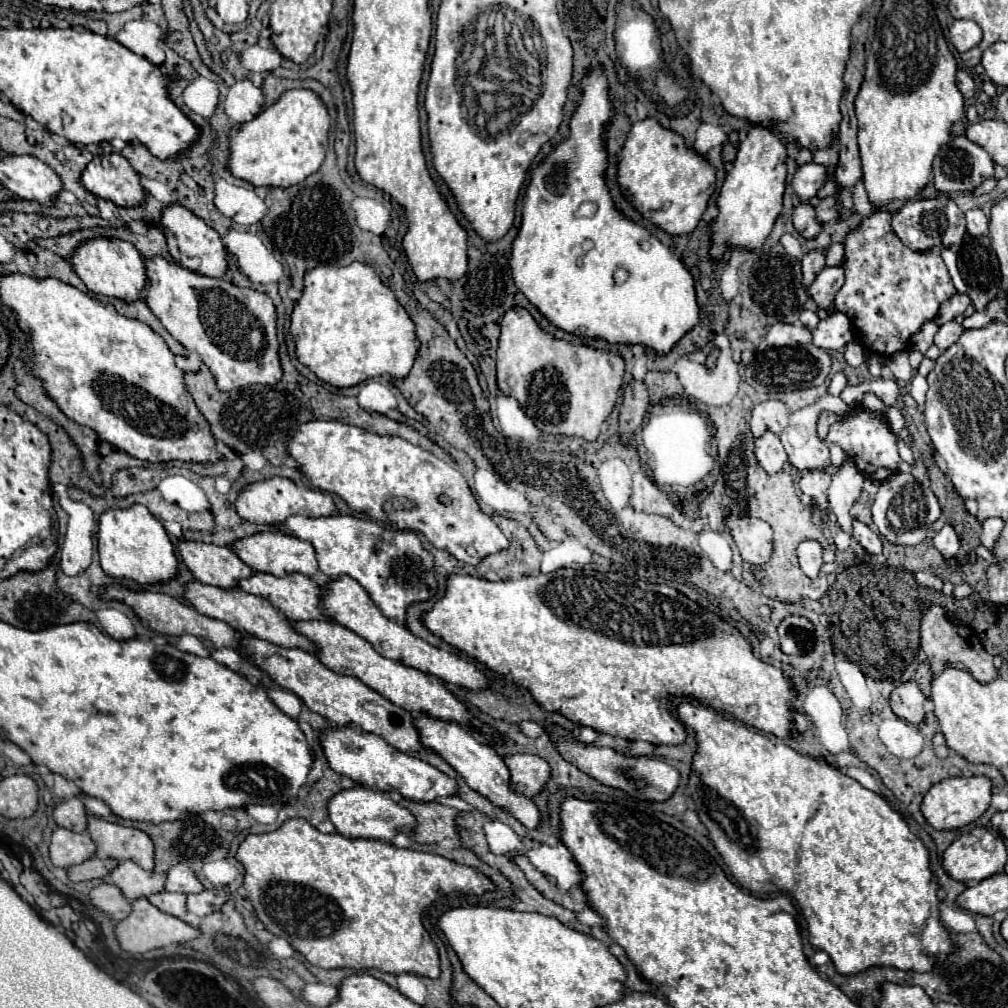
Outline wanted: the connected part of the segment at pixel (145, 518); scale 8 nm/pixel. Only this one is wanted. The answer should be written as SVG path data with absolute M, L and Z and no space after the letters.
M144 505L126 509L108 509L98 517L98 555L104 573L122 579L134 579L140 585L168 581L176 575L178 559L162 523L150 515Z

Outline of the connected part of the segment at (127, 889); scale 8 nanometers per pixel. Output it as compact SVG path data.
M120 861L118 867L104 877L104 881L116 885L126 899L134 901L138 897L160 893L164 889L166 877L160 873L142 871L142 867L138 867L134 861Z

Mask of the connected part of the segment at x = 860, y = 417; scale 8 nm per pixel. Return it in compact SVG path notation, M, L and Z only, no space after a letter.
M854 405L850 409L848 415L844 415L840 421L836 421L826 439L826 443L836 443L842 447L842 451L854 461L854 465L858 467L858 471L876 481L882 483L886 479L890 479L896 471L898 471L898 463L900 463L900 455L898 455L898 441L904 441L908 447L912 445L912 437L910 431L904 427L900 433L894 433L886 421L886 417L878 411L868 411L862 405Z

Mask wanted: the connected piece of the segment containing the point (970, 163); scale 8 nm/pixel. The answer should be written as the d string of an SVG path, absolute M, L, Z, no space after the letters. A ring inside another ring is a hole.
M964 135L946 143L934 161L934 187L940 193L972 193L988 177L994 177L990 155Z

